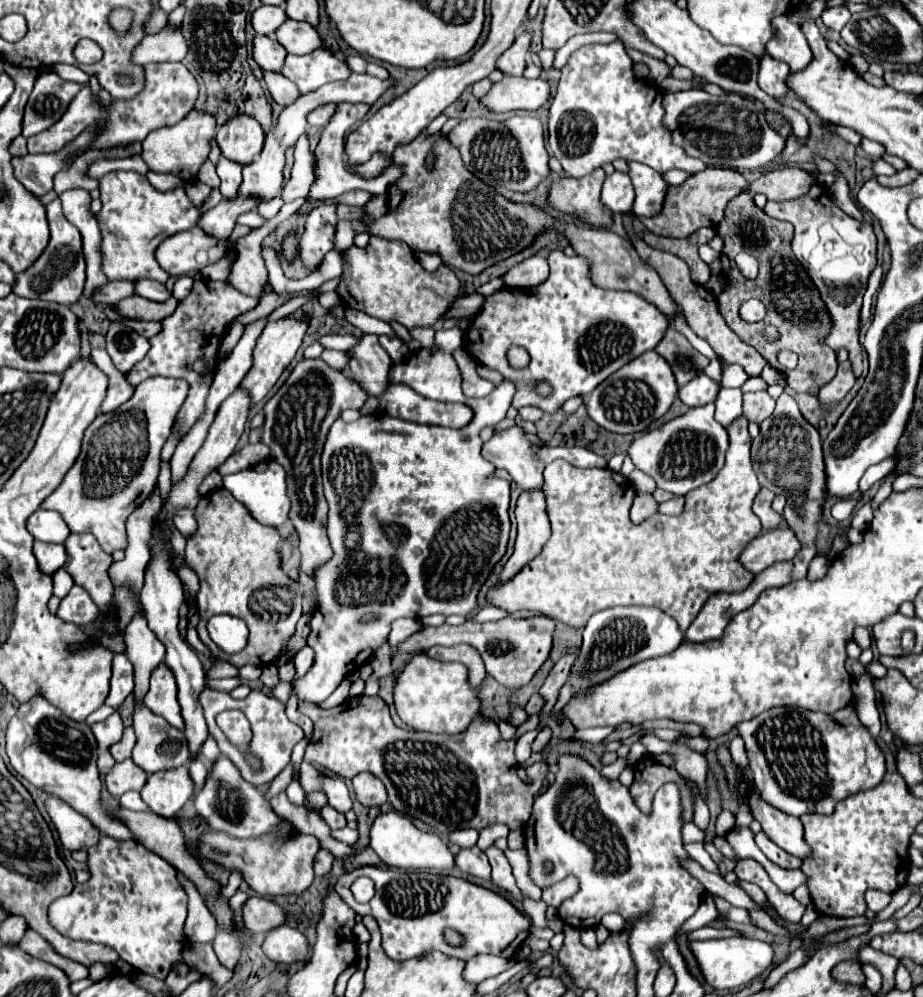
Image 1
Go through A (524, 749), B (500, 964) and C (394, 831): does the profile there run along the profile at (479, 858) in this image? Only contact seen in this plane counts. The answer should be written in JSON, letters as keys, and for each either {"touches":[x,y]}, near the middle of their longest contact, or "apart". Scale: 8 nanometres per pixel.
{"A":"apart","B":"apart","C":{"touches":[455,863]}}

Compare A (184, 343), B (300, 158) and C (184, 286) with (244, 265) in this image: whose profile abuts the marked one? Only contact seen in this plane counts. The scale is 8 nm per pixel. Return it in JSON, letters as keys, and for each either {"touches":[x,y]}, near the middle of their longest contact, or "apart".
{"A":{"touches":[239,290]},"B":{"touches":[295,199]},"C":"apart"}

